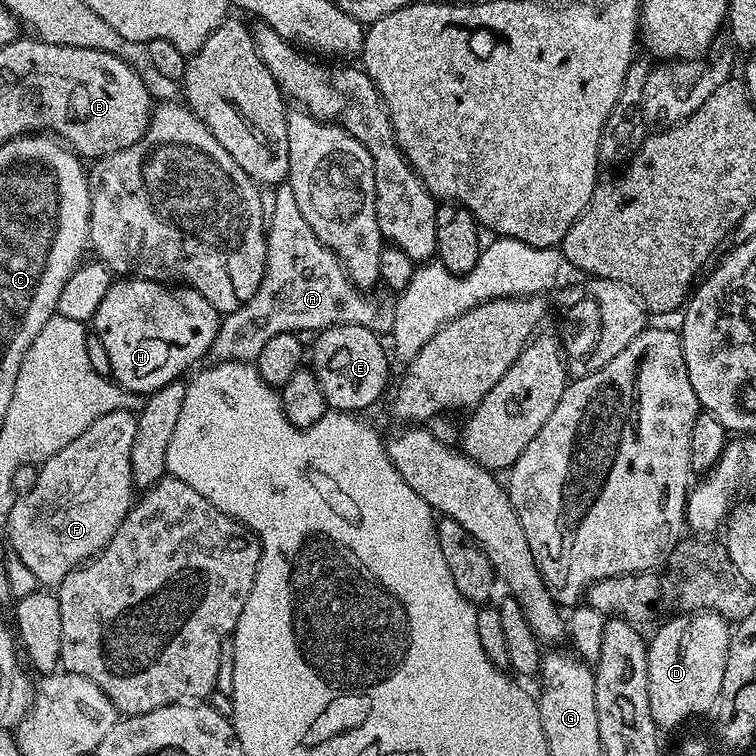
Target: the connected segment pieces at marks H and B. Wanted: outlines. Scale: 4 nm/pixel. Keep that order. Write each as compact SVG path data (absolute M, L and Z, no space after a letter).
M120 278L112 282L90 324L91 327L96 327L96 336L104 347L111 379L123 391L125 388L128 392L144 392L143 394L154 393L172 381L179 381L191 364L201 363L199 360L211 350L216 335L219 332L221 335L222 332L221 313L210 306L202 294L187 286L169 286L158 280L139 278Z
M76 48L76 140L68 147L77 156L95 162L126 146L134 146L152 121L154 101L142 78L122 58L102 50Z

